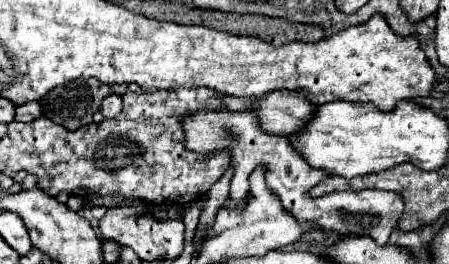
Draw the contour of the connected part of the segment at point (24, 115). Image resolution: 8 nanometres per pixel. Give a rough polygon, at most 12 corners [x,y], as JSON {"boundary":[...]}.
{"boundary":[[32,101],[16,109],[16,121],[42,117],[42,105]]}

